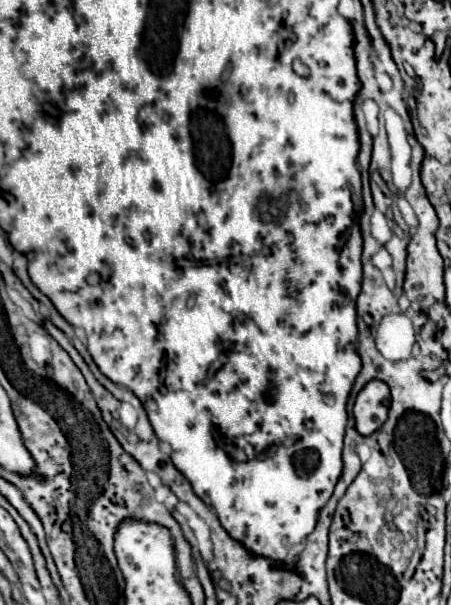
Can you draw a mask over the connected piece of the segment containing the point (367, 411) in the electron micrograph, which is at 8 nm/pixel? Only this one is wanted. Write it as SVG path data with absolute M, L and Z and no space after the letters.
M378 379L370 381L356 397L354 403L354 419L356 419L356 431L360 435L368 437L376 433L384 419L388 419L388 407L390 407L390 391L386 383L380 383Z

